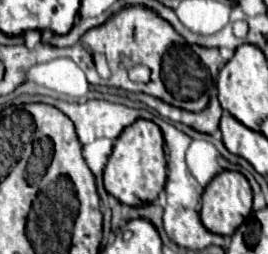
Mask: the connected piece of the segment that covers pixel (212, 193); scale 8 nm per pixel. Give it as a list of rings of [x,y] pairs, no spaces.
[[[220,171],[202,193],[200,219],[218,235],[232,235],[252,211],[252,189],[248,179],[236,171]]]

